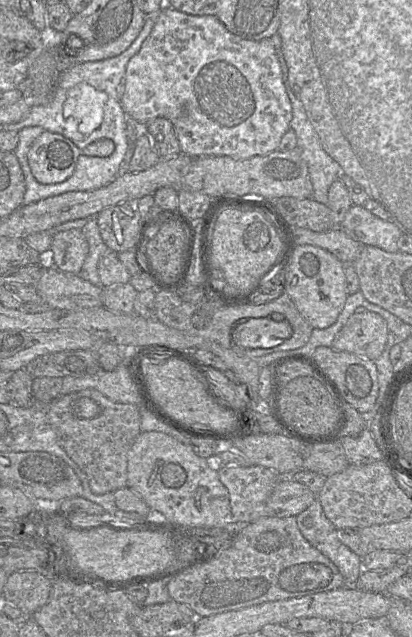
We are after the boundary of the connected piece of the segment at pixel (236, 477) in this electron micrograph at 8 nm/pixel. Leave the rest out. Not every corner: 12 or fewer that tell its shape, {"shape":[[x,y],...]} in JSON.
{"shape":[[260,465],[222,466],[232,520],[265,517],[282,478]]}

